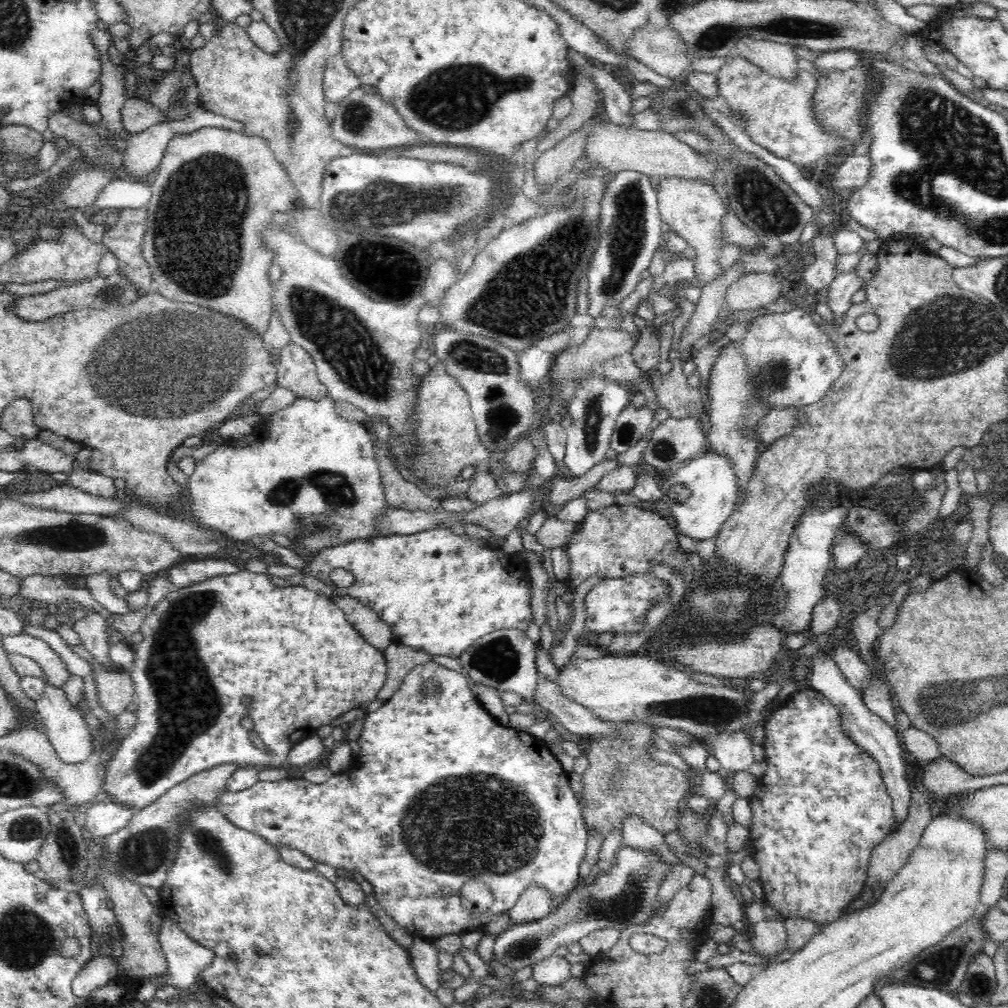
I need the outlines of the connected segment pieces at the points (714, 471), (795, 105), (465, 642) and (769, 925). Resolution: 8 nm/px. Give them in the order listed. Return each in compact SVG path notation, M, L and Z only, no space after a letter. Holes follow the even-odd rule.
M707 449L696 458L684 461L673 473L668 472L662 478L661 500L668 503L671 521L678 534L681 532L696 542L717 536L738 504L738 490L732 465L726 456Z
M725 57L723 67L716 72L718 94L724 96L730 110L742 115L739 123L756 144L790 160L800 168L822 163L834 145L834 138L817 122L813 111L813 94L817 78L813 73L799 68L794 81L773 78L765 70L742 57Z
M438 527L406 535L378 535L367 539L356 539L338 546L324 547L311 554L303 556L308 564L301 570L302 574L310 574L318 580L322 580L324 584L330 586L338 596L351 596L360 604L369 606L380 618L390 627L393 634L393 640L405 644L406 646L422 650L441 659L442 657L459 657L465 650L468 650L476 640L500 629L520 629L525 631L532 618L534 618L534 610L532 604L532 590L524 563L516 555L504 553L502 549L491 549L475 540L469 540L467 537L460 537L450 531L448 527ZM332 568L344 568L354 575L354 584L348 587L338 587L330 579L330 570Z
M765 920L754 925L754 935L750 938L753 954L767 957L784 952L787 941L785 923L782 921Z

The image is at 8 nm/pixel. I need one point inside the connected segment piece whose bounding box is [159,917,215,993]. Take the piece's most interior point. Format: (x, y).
(187, 959)

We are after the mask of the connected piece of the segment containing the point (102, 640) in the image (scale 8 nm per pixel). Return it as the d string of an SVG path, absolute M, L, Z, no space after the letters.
M92 613L80 619L74 628L78 631L84 648L104 668L114 668L109 657L108 623L100 613Z

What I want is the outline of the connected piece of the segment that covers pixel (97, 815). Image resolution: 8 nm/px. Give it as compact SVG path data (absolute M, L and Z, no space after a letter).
M112 800L96 802L87 810L85 828L92 839L102 841L126 828L136 811L137 808L128 808L125 804Z

